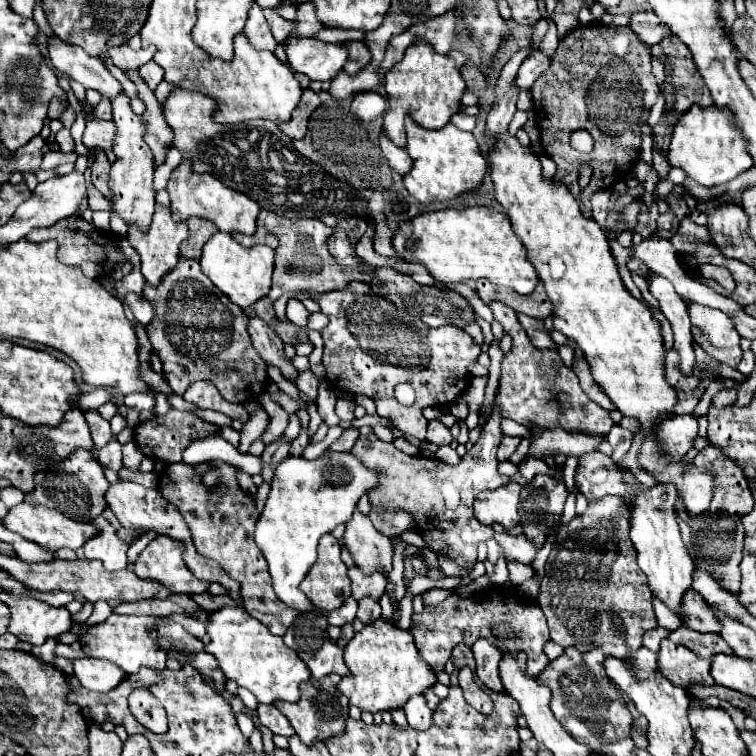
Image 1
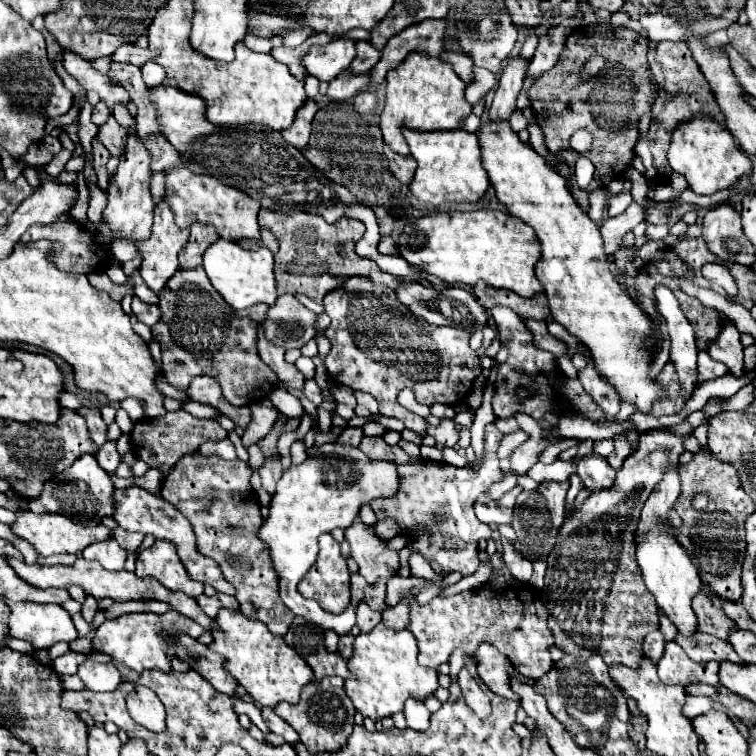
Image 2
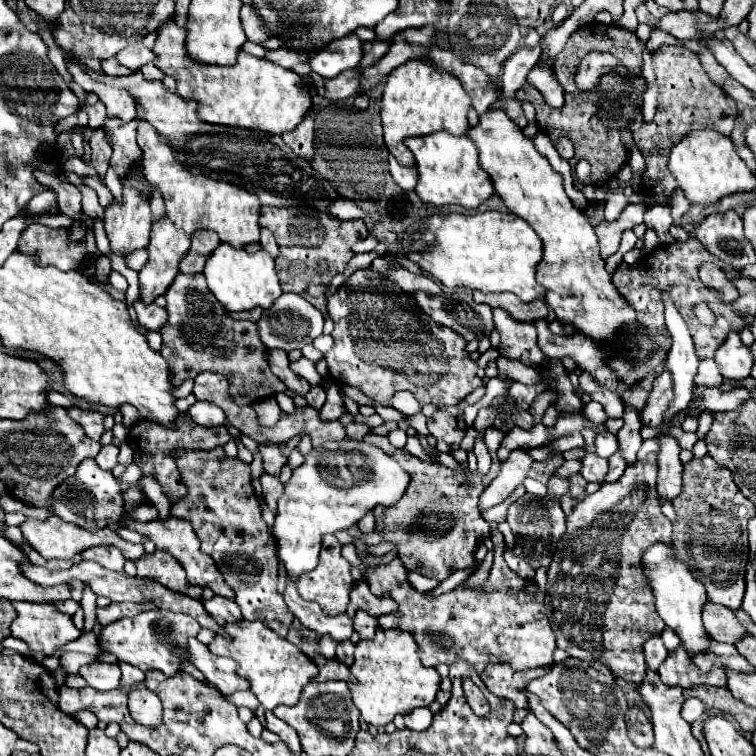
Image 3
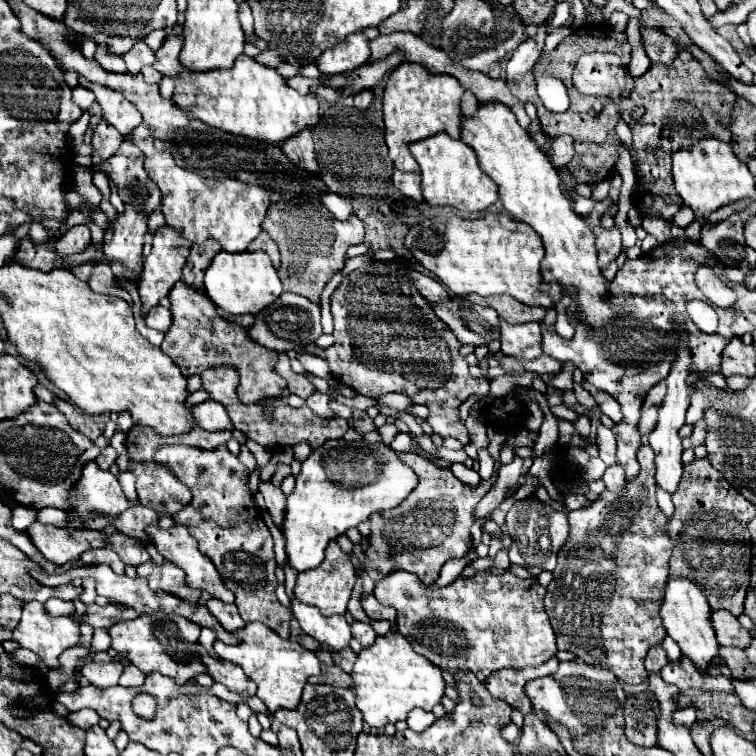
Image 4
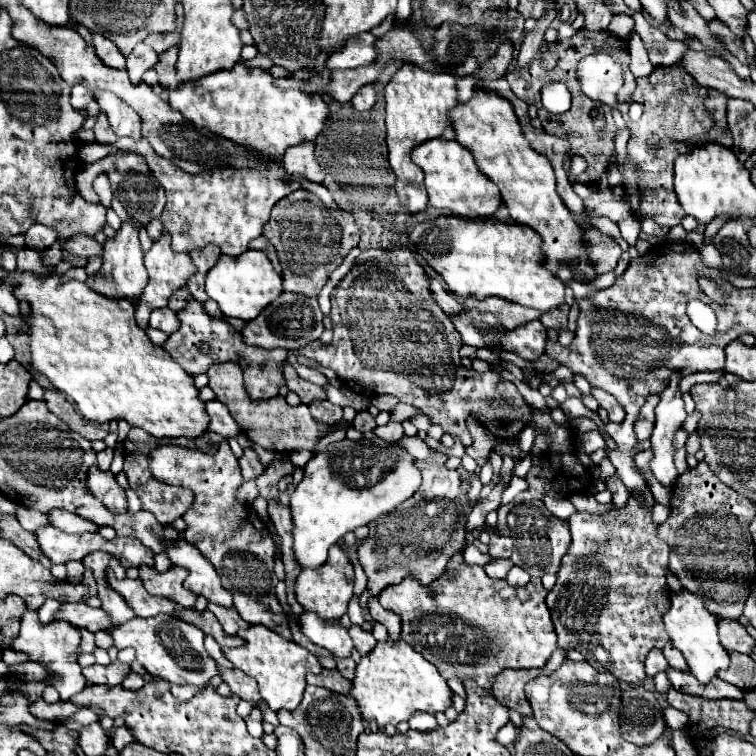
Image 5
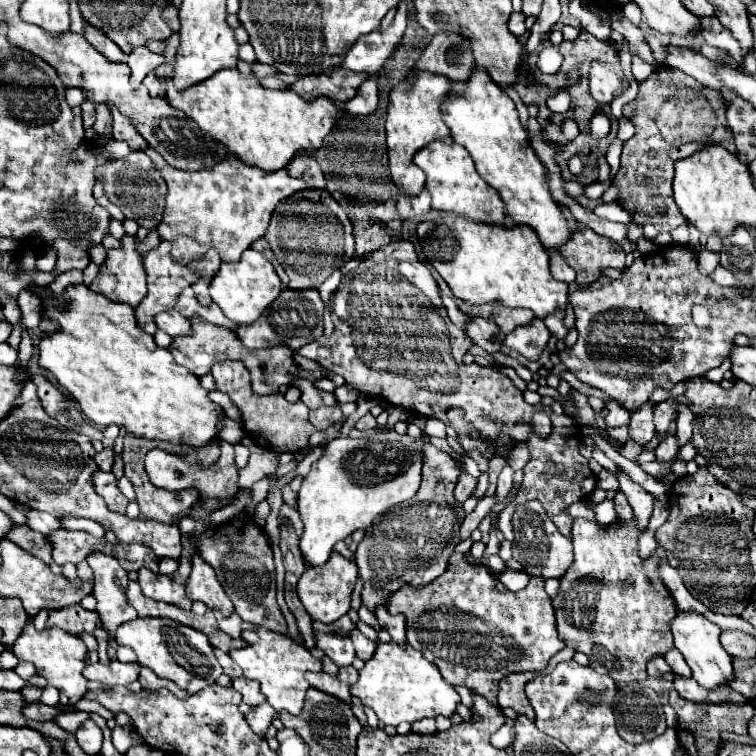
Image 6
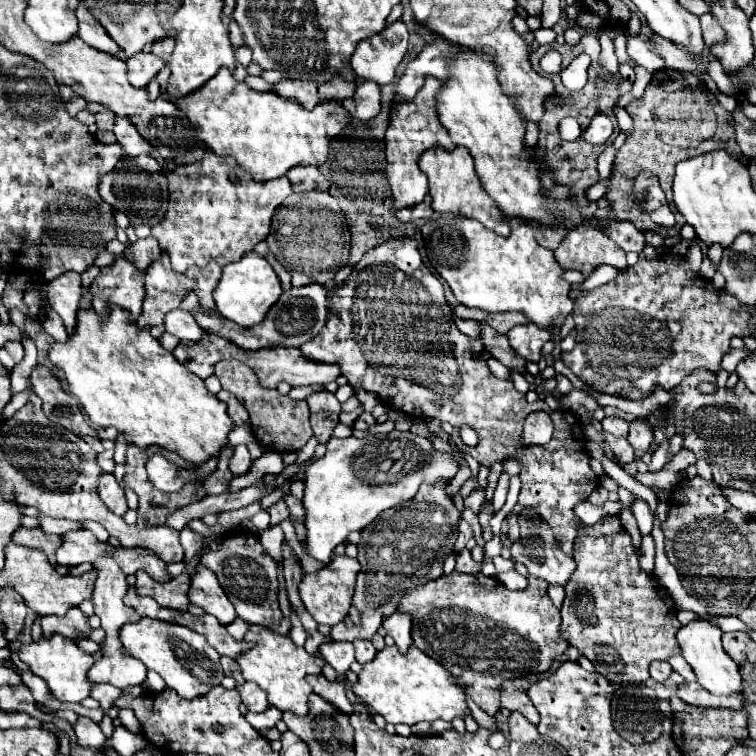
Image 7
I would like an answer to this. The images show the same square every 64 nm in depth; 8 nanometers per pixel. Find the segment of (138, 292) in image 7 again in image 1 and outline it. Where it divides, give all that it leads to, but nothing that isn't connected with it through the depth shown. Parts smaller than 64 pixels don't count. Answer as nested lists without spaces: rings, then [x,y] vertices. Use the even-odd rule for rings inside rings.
[[[120,92],[120,96],[114,96],[112,100],[112,114],[116,124],[116,136],[112,144],[112,152],[116,154],[116,162],[110,170],[110,190],[112,190],[112,210],[126,222],[126,224],[138,224],[142,232],[148,230],[154,214],[154,188],[152,188],[152,176],[154,176],[154,156],[150,146],[144,142],[146,124],[138,114],[130,108],[130,96],[126,92]]]

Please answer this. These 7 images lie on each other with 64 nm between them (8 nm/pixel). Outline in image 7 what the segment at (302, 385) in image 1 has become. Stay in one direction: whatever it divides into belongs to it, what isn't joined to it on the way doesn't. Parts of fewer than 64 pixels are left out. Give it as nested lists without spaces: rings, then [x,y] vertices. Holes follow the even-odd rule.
[[[318,412],[318,414],[310,414],[310,424],[314,428],[314,436],[320,442],[328,442],[332,436],[334,426],[338,424],[338,414],[332,416],[332,412]]]

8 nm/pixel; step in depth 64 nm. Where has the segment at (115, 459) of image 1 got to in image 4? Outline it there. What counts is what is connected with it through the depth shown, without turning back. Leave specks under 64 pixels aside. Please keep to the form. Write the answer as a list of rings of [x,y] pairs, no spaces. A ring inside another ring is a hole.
[[[106,446],[106,448],[102,448],[100,456],[96,458],[96,464],[98,464],[102,470],[108,470],[108,468],[116,462],[116,456],[118,456],[118,452],[116,452],[112,446]]]

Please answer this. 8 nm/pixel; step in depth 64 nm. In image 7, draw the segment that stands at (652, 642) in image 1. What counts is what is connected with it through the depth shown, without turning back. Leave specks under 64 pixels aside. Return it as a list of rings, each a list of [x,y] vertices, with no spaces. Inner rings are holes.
[[[656,662],[656,664],[652,664],[652,668],[650,668],[650,676],[652,676],[656,682],[666,682],[670,674],[672,674],[672,668],[670,668],[668,662]]]

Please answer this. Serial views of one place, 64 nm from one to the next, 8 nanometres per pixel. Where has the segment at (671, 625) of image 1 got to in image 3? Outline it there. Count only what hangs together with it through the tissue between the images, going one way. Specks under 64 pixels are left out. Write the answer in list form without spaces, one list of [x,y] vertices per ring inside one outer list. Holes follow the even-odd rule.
[[[666,626],[664,628],[664,632],[660,634],[662,636],[662,640],[664,640],[664,646],[668,648],[668,652],[674,652],[678,646],[680,646],[680,638],[676,638],[676,634]]]

